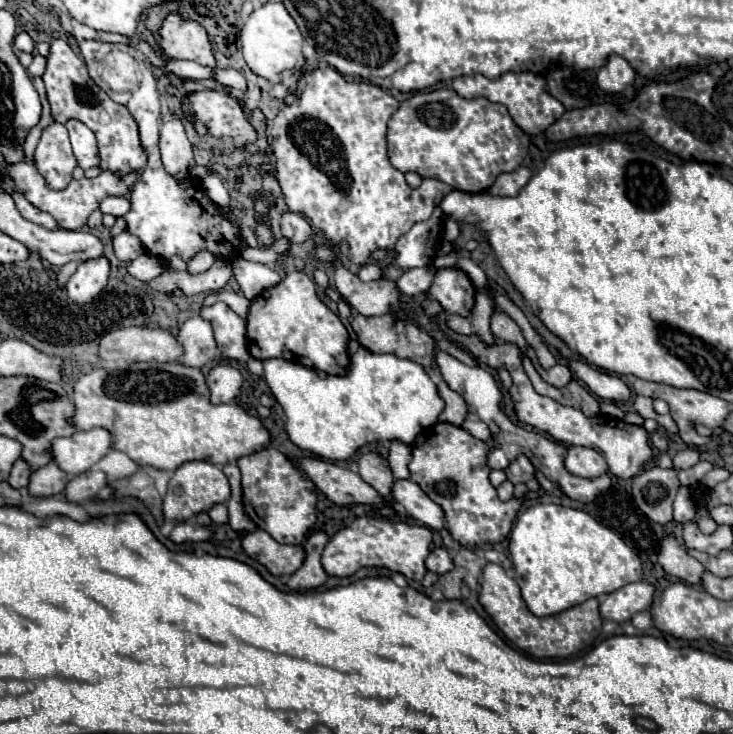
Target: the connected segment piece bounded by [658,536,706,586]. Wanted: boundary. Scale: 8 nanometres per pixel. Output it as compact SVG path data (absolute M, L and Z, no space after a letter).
M668 536L662 540L658 562L662 564L662 568L668 574L672 574L692 586L702 586L702 574L706 570L702 568L702 564L696 558L692 558L688 554L688 550L682 544L676 542L674 536Z

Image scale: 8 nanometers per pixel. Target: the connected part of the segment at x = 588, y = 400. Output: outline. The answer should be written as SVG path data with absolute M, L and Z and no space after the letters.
M522 356L522 364L526 370L526 376L530 378L530 382L538 394L548 396L564 406L572 406L572 408L580 410L584 416L598 416L600 414L598 400L584 386L580 386L576 380L570 380L570 384L566 384L564 388L554 388L540 378L540 374L534 370L532 362L526 356Z

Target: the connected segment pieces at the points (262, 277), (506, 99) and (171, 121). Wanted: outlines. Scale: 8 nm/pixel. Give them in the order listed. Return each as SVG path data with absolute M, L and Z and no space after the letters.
M242 258L234 260L232 268L234 268L234 276L238 280L240 290L248 300L254 300L254 296L258 296L262 290L272 288L274 284L282 280L276 270L258 262L242 260Z
M504 72L502 76L490 80L486 76L460 76L452 80L452 88L462 96L462 98L488 98L490 102L500 102L508 108L510 116L514 122L530 136L542 134L550 124L554 124L566 110L564 106L554 100L546 92L546 80L544 76L538 76L534 72Z
M166 112L162 114L162 128L160 128L160 152L164 168L176 176L182 178L194 168L194 154L192 144L186 136L184 122L180 116Z

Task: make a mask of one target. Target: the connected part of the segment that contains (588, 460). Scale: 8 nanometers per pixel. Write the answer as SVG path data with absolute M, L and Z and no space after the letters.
M570 446L564 466L570 474L582 476L582 478L596 478L608 472L606 460L596 450L584 448L584 446Z

